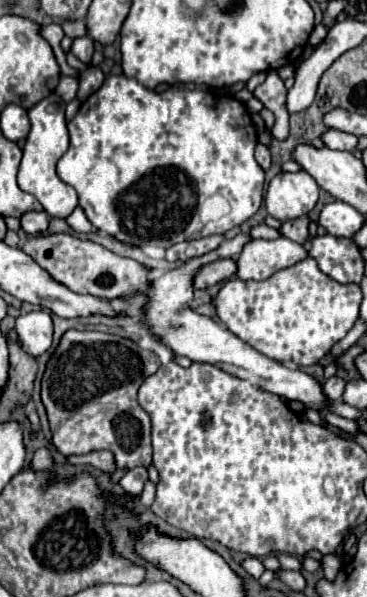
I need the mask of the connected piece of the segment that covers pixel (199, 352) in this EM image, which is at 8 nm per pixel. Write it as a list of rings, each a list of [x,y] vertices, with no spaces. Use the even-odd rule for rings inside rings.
[[[238,233],[234,239],[226,239],[214,251],[200,255],[200,257],[194,257],[194,259],[182,263],[180,267],[164,273],[160,279],[152,281],[152,291],[148,295],[150,303],[146,307],[146,321],[148,321],[150,329],[162,339],[162,343],[166,347],[170,347],[176,355],[184,355],[184,357],[188,357],[192,361],[200,361],[200,363],[212,363],[212,365],[224,369],[226,373],[248,379],[252,385],[256,385],[264,391],[276,393],[276,395],[286,397],[290,401],[300,401],[306,409],[314,409],[318,413],[324,413],[324,411],[328,411],[332,401],[328,401],[328,397],[324,397],[324,389],[322,389],[322,383],[318,379],[314,379],[312,375],[308,375],[300,369],[284,367],[282,363],[258,353],[248,343],[240,341],[224,325],[212,323],[212,319],[198,315],[192,309],[184,309],[184,305],[192,299],[192,293],[194,293],[192,273],[196,273],[196,269],[200,269],[200,265],[208,265],[208,263],[218,261],[218,259],[228,259],[228,257],[236,259],[240,255],[240,249],[244,249],[244,245],[248,241],[252,241],[250,233]]]

